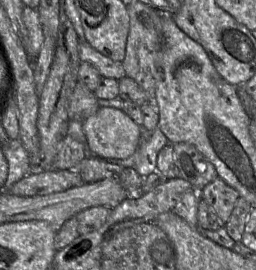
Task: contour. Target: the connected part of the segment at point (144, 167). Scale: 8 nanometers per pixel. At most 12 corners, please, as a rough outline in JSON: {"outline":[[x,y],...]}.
{"outline":[[156,128],[141,140],[132,160],[120,162],[140,176],[157,170],[157,155],[170,144]]}

